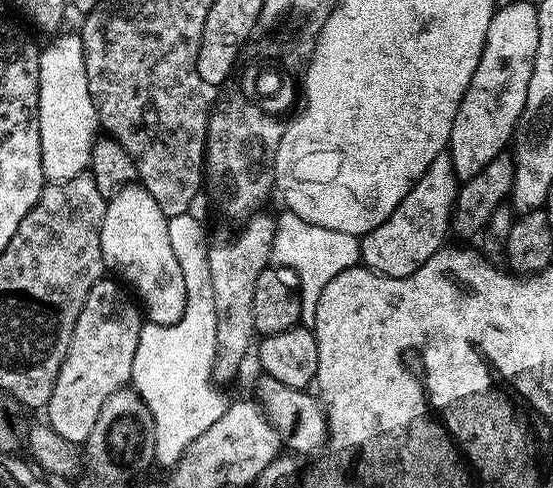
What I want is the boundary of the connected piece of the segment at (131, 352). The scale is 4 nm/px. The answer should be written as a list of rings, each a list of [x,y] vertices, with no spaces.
[[[103,279],[94,284],[92,291],[88,291],[88,299],[84,299],[84,307],[80,307],[80,319],[76,319],[76,327],[72,331],[68,355],[64,355],[60,375],[56,375],[52,399],[48,399],[44,410],[45,424],[49,425],[52,431],[56,431],[60,439],[68,439],[68,443],[76,446],[81,446],[88,439],[88,435],[92,435],[96,419],[100,419],[100,411],[103,410],[104,403],[108,403],[111,395],[131,384],[133,359],[136,356],[137,341],[140,339],[144,317],[139,306],[134,306],[130,302],[131,294],[117,280],[114,281]]]

